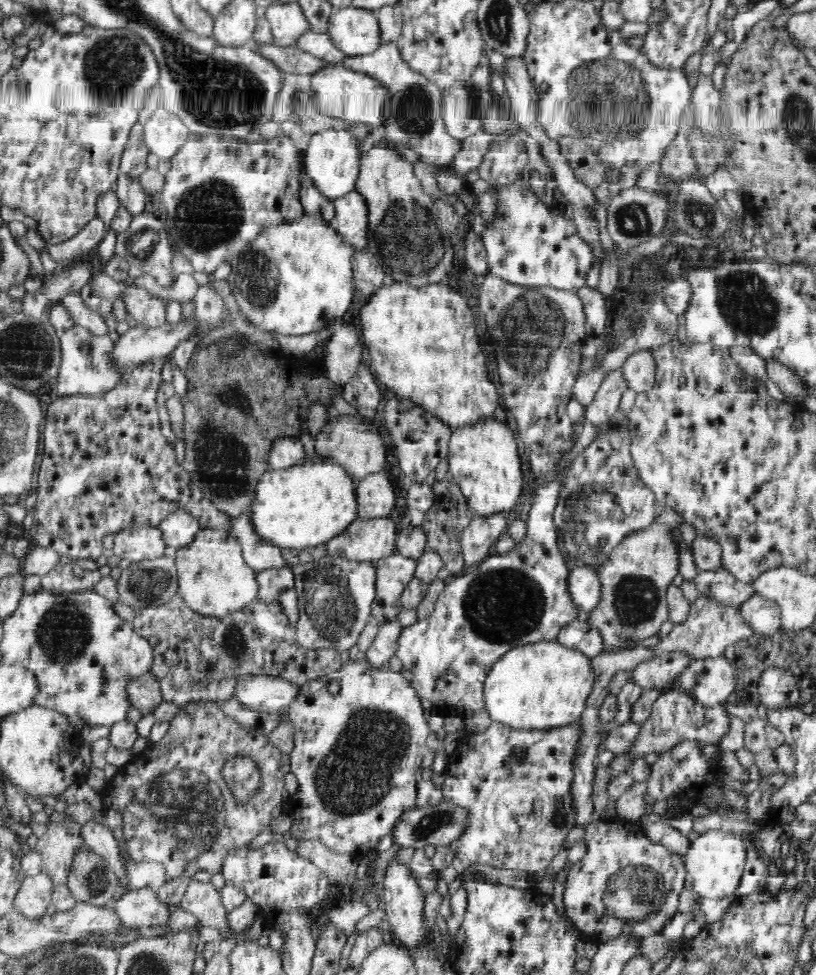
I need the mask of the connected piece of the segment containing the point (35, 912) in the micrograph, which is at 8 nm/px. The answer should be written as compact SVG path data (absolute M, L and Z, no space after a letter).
M42 872L35 876L26 875L22 886L13 902L13 908L27 919L39 919L46 914L46 908L51 903L53 884L52 879Z

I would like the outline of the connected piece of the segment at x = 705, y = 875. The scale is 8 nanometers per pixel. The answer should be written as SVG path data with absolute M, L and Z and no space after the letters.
M701 829L692 836L690 848L683 856L685 869L693 880L693 890L701 899L722 899L734 894L744 872L744 864L748 860L745 842L740 836L710 829L701 833Z

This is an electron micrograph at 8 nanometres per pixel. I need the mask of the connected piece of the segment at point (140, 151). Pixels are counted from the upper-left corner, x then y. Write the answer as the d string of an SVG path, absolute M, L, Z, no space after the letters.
M134 124L120 158L119 170L132 177L139 177L147 169L146 158L149 153L143 130L142 124Z

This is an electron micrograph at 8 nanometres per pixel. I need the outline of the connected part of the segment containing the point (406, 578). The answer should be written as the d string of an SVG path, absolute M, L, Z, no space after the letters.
M398 552L375 561L375 602L370 616L380 624L397 619L399 599L409 582L414 578L417 560L406 558Z

